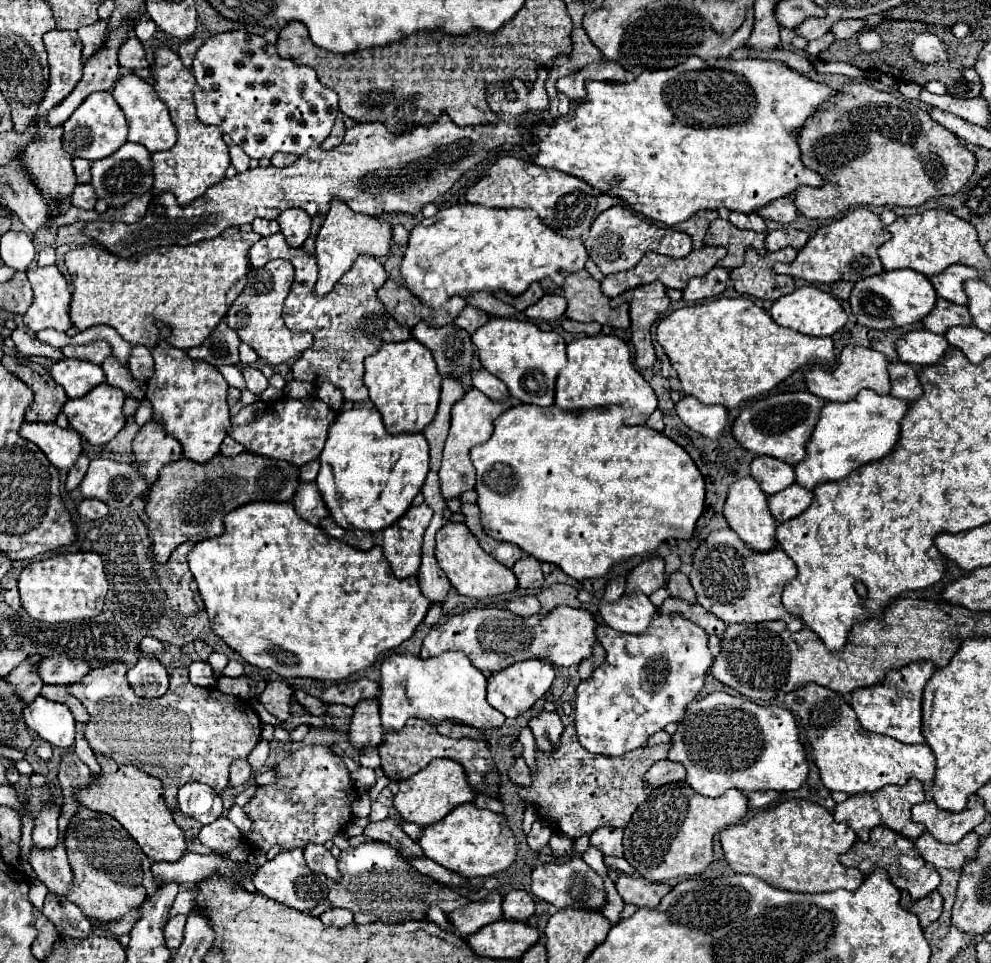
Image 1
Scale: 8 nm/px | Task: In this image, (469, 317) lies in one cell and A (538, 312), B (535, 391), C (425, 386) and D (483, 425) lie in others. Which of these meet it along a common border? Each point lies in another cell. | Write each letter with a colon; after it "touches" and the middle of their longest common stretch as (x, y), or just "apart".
A: apart
B: touches (480, 326)
C: apart
D: apart

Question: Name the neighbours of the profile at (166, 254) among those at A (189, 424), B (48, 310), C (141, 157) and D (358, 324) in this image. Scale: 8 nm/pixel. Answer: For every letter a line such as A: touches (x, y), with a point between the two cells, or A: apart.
A: touches (168, 336)
B: touches (69, 307)
C: apart
D: touches (249, 251)

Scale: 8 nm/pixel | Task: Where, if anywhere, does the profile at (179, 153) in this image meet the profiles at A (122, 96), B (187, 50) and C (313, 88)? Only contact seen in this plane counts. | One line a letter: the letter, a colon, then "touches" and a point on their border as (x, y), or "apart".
A: touches (169, 116)
B: touches (182, 62)
C: touches (196, 106)

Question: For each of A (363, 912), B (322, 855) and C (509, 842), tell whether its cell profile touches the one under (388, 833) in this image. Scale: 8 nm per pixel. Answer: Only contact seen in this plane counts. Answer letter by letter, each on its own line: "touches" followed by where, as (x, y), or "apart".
A: touches (389, 844)
B: apart
C: touches (421, 849)

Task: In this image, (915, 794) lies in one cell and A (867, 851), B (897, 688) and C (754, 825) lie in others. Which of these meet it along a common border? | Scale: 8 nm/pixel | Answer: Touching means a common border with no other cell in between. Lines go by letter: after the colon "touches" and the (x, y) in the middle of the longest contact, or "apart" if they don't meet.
A: touches (887, 828)
B: apart
C: touches (847, 824)

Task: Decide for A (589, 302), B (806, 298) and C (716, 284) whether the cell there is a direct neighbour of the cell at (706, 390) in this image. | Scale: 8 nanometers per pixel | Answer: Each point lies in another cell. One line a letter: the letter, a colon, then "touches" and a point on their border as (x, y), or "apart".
A: apart
B: touches (795, 330)
C: touches (704, 300)

